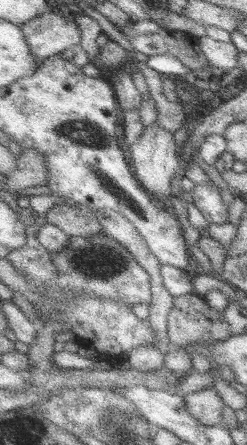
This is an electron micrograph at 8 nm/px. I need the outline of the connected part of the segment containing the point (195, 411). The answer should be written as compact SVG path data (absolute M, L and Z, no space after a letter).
M213 388L198 390L183 395L186 412L200 425L216 426L220 424L223 404Z

